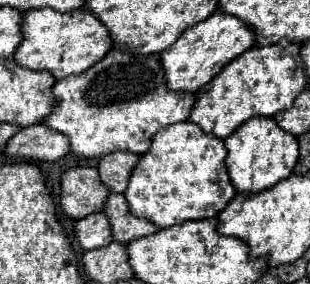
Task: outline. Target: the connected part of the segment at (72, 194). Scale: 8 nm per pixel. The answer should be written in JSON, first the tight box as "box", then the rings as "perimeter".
{"box":[61,168,109,220],"perimeter":[[[69,168],[61,176],[61,212],[73,220],[101,212],[109,190],[99,182],[95,168]]]}

